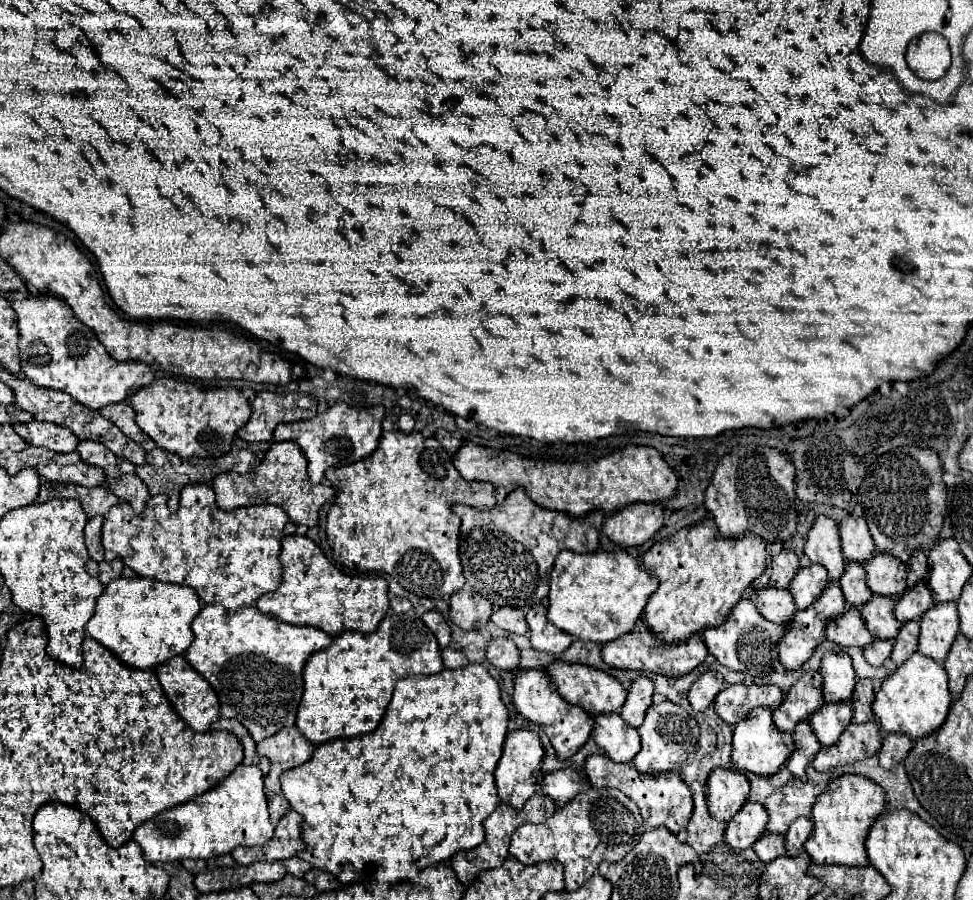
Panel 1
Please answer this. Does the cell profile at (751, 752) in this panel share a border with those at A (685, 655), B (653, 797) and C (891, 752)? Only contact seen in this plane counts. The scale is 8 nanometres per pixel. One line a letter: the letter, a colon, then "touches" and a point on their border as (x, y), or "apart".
A: apart
B: apart
C: apart

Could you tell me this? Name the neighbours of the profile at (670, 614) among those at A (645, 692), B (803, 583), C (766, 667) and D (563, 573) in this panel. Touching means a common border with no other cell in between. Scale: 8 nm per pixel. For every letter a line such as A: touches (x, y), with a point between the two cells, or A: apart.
A: apart
B: apart
C: touches (724, 619)
D: touches (656, 587)

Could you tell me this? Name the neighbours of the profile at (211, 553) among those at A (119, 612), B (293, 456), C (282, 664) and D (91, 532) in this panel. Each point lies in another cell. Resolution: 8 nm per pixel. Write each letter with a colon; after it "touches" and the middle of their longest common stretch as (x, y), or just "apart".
A: touches (176, 584)
B: touches (247, 506)
C: touches (225, 608)
D: touches (101, 540)

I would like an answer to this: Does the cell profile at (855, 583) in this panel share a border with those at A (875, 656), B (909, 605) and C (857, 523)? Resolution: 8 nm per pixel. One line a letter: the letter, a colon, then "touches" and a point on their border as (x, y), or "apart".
A: apart
B: apart
C: touches (855, 563)

